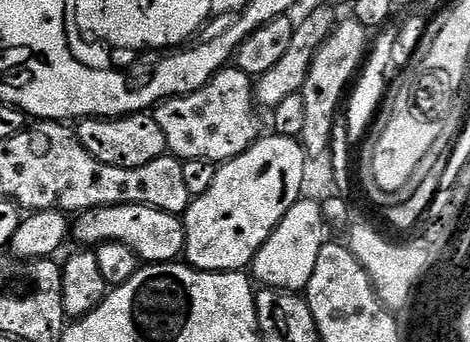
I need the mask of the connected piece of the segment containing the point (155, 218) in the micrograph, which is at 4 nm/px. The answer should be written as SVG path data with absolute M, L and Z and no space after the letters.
M121 205L120 207L95 207L84 211L73 223L73 239L79 245L124 243L137 253L144 264L174 263L183 255L185 229L180 216L153 209L149 205Z

